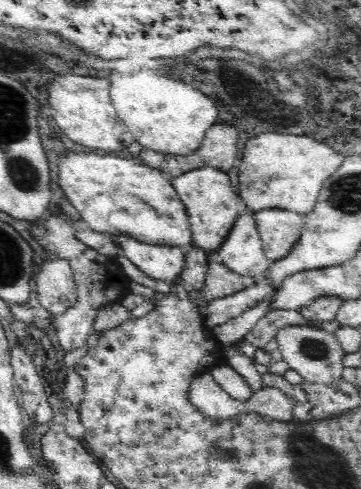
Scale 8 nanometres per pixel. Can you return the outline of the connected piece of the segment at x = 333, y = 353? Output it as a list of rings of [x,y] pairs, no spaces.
[[[308,325],[285,326],[275,338],[279,344],[282,358],[292,370],[305,376],[305,382],[332,383],[343,378],[345,352],[336,337],[327,330],[317,329]]]

